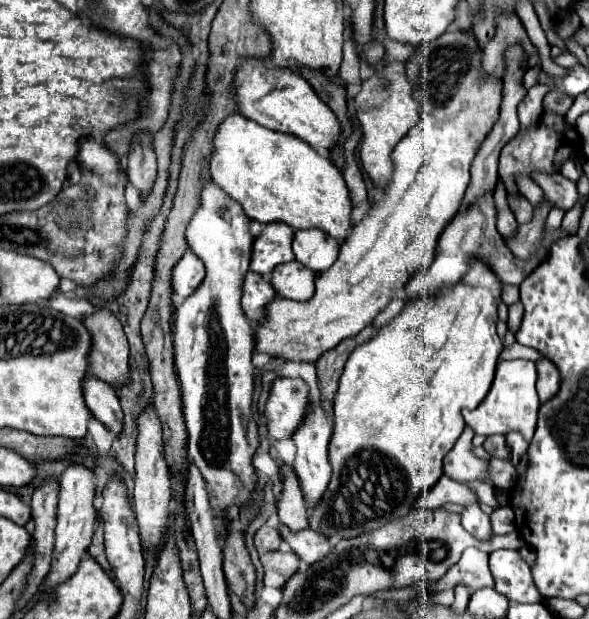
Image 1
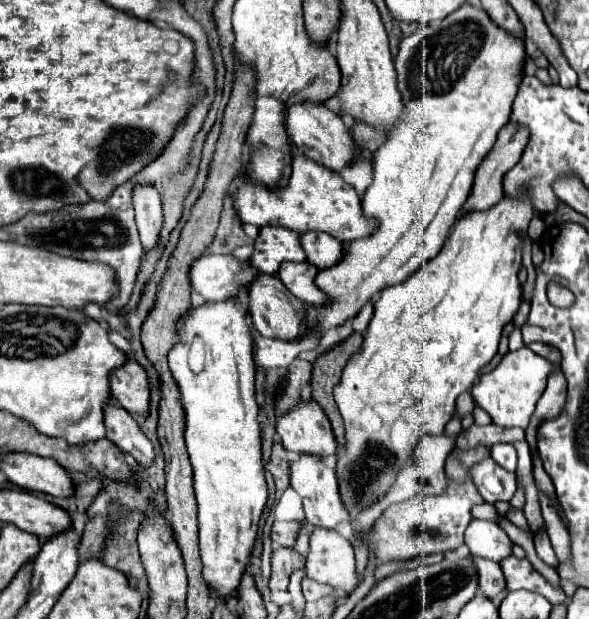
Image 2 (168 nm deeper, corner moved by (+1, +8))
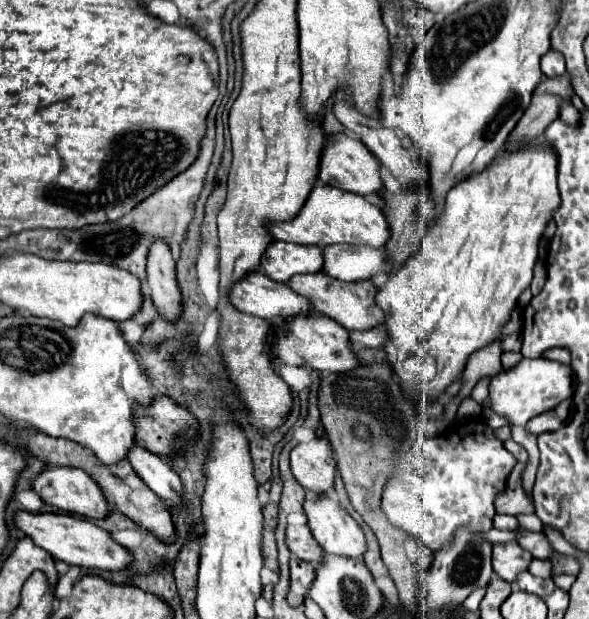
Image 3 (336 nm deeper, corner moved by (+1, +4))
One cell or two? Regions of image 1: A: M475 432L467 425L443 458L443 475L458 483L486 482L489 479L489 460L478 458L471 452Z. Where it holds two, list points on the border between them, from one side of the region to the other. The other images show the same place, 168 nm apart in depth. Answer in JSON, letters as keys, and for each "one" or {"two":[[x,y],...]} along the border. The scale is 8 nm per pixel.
{"A":"one"}

